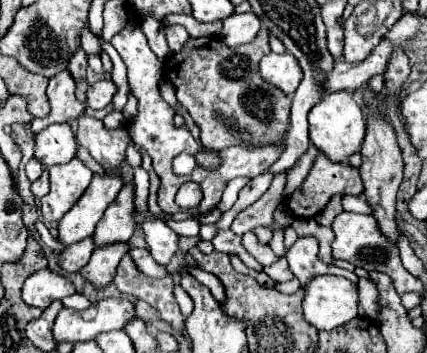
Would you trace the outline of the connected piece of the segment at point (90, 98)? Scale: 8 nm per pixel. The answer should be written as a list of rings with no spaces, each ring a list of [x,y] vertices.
[[[108,78],[98,80],[94,86],[90,86],[86,90],[86,106],[94,108],[94,110],[106,108],[112,102],[114,92],[116,92],[116,84],[112,80],[108,80]]]

